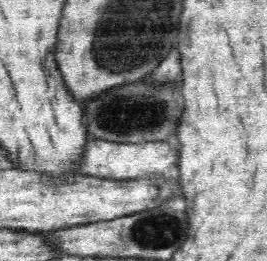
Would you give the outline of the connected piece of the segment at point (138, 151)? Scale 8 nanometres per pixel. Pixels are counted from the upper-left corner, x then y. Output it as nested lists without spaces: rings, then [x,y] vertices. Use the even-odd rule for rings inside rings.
[[[90,139],[83,173],[87,176],[109,180],[136,179],[141,173],[161,175],[179,160],[169,143],[163,141],[141,143],[117,143],[101,139]]]

